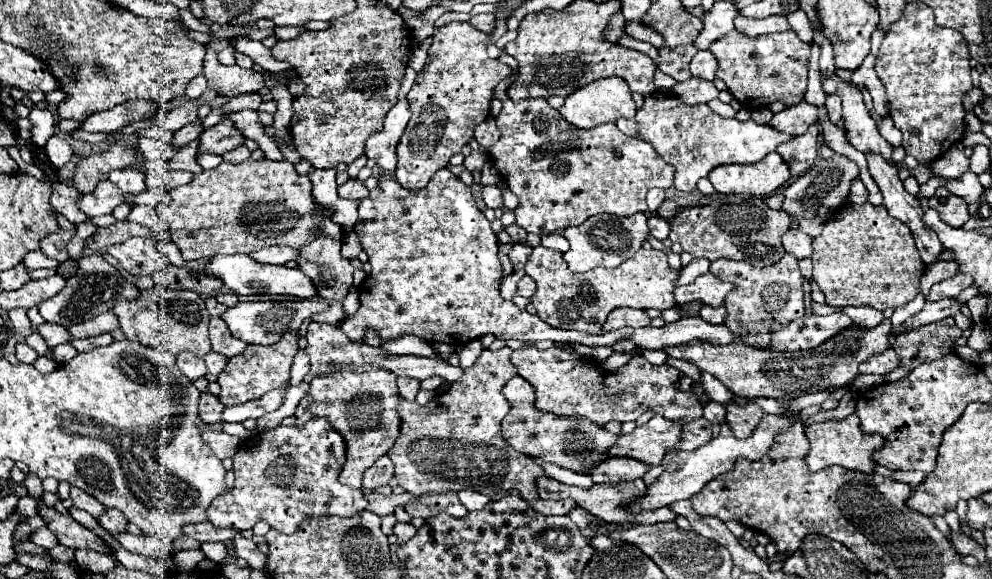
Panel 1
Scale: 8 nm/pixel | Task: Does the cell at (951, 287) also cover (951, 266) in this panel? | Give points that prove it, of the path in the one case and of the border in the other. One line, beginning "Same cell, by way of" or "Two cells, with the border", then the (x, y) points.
Two cells, with the border (927, 298), (934, 283), (950, 279), (950, 277), (954, 277), (959, 272)

